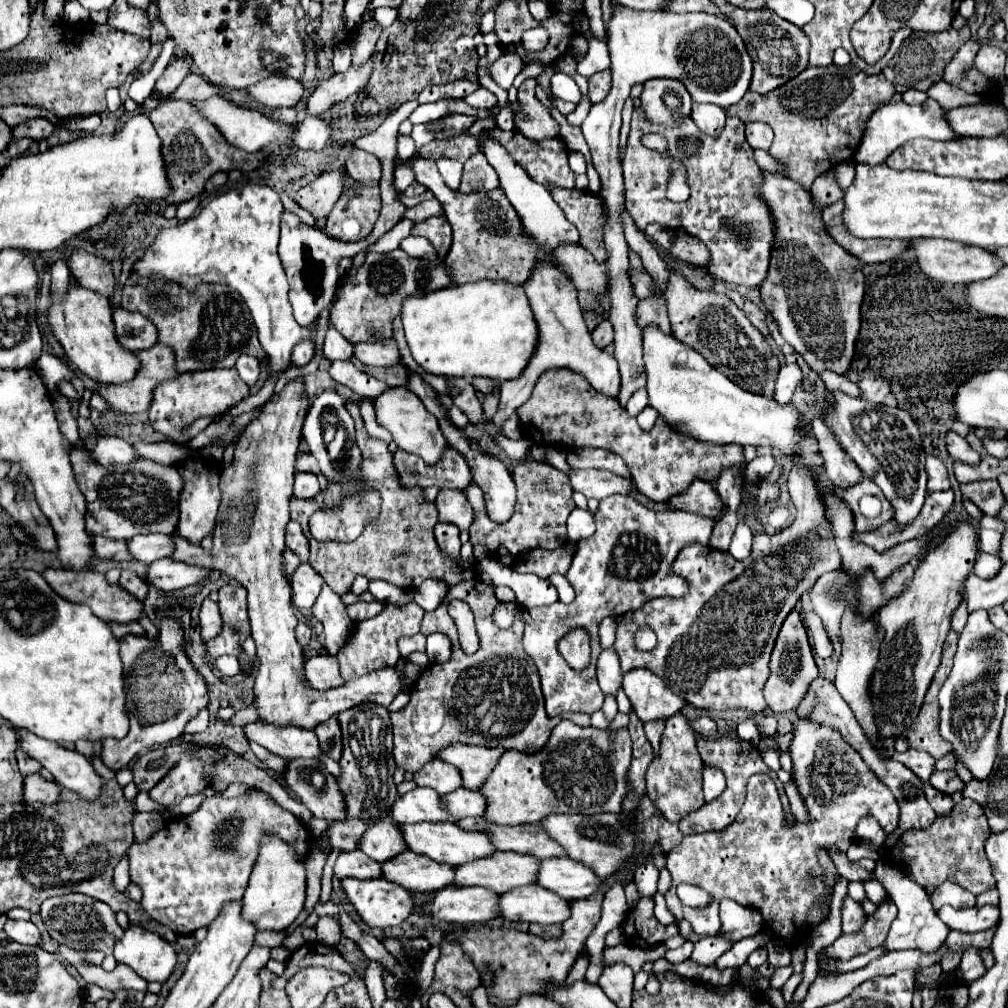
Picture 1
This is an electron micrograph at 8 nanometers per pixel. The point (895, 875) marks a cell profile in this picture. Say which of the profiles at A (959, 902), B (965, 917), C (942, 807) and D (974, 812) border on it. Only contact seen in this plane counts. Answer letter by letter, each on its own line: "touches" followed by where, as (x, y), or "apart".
A: touches (931, 903)
B: touches (942, 920)
C: apart
D: touches (916, 882)

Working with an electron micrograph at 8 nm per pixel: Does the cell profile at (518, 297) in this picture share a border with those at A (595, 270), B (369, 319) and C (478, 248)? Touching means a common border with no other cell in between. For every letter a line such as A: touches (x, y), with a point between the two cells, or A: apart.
A: apart
B: touches (421, 295)
C: touches (489, 279)

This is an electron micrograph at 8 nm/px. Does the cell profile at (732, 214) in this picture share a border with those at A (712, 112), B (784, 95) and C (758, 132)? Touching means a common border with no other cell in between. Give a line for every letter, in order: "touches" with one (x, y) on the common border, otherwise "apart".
A: touches (706, 132)
B: touches (737, 118)
C: touches (745, 137)

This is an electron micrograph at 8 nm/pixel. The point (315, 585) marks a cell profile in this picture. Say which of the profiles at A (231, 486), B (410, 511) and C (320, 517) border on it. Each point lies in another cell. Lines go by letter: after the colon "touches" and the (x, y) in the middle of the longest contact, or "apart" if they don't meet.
A: touches (291, 591)
B: touches (316, 571)
C: apart

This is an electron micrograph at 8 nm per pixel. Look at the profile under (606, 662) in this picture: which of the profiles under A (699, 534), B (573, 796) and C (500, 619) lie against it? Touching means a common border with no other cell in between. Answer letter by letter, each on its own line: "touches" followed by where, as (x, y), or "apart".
A: touches (596, 674)
B: apart
C: apart

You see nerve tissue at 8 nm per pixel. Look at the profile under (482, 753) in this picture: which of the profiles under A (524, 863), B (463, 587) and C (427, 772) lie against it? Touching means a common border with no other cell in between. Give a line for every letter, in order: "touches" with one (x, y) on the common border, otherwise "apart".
A: apart
B: touches (469, 744)
C: touches (453, 766)

